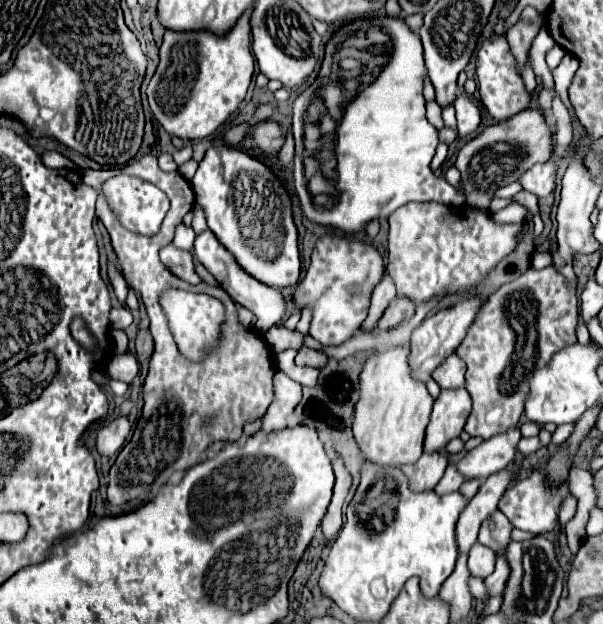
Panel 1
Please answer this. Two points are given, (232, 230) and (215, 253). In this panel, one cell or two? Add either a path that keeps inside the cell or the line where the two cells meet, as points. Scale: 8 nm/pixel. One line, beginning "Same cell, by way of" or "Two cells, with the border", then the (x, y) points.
Two cells, with the border (209, 229), (213, 231), (216, 239), (229, 252), (233, 253), (237, 262), (251, 276), (260, 280), (263, 284), (267, 284), (267, 286), (281, 290)

